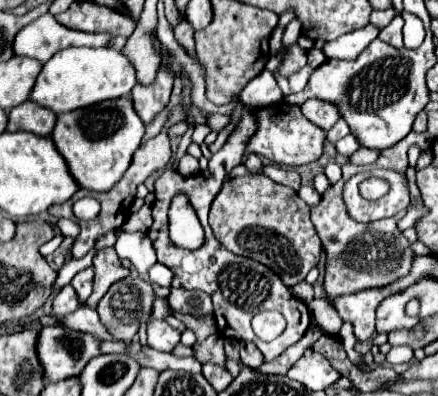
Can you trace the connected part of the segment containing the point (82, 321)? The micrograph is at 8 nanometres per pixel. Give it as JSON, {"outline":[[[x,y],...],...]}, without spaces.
{"outline":[[[81,306],[77,312],[65,316],[61,320],[63,326],[71,328],[71,330],[79,330],[79,332],[87,332],[99,340],[109,340],[109,342],[115,342],[115,338],[109,334],[109,330],[101,324],[99,316],[97,316],[97,310],[87,308],[87,306]]]}

